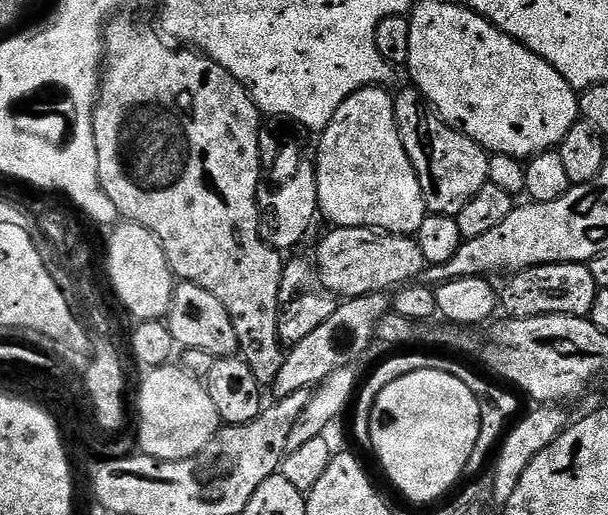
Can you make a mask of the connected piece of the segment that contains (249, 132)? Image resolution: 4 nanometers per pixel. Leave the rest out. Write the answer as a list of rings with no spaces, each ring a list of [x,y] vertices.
[[[116,17],[107,24],[104,33],[104,62],[102,64],[102,78],[96,106],[92,113],[94,125],[94,141],[98,149],[98,177],[106,197],[114,201],[117,212],[125,220],[141,223],[150,233],[156,235],[156,240],[162,245],[164,256],[169,269],[177,280],[185,283],[193,283],[206,293],[214,293],[218,301],[230,313],[234,321],[234,333],[238,333],[239,354],[250,365],[254,377],[258,377],[261,385],[270,385],[278,377],[278,369],[282,369],[286,356],[285,344],[281,342],[278,331],[278,321],[282,308],[280,299],[280,286],[286,283],[286,263],[281,252],[271,247],[262,237],[260,232],[260,216],[262,203],[256,198],[260,195],[260,132],[262,130],[262,113],[256,108],[256,103],[248,94],[248,90],[236,80],[233,75],[226,73],[222,65],[218,65],[213,59],[201,55],[195,49],[177,49],[171,42],[163,43],[150,28],[136,19],[120,19]]]

